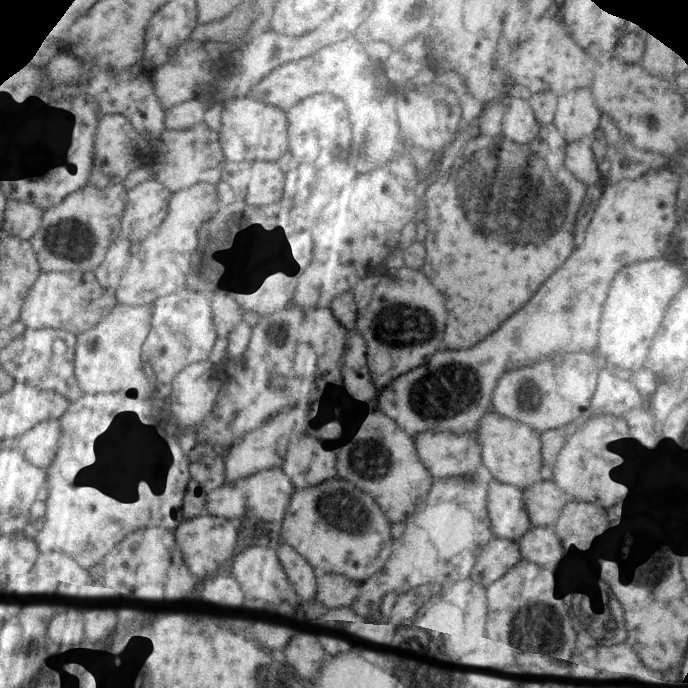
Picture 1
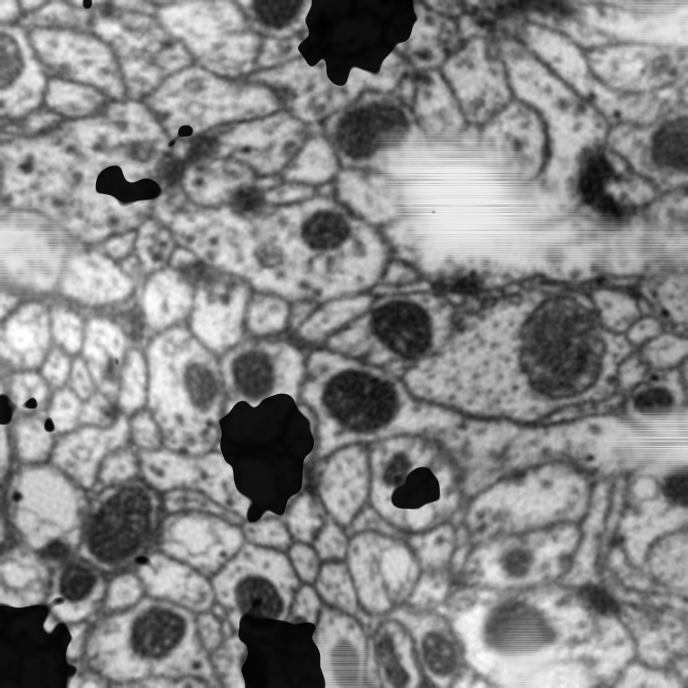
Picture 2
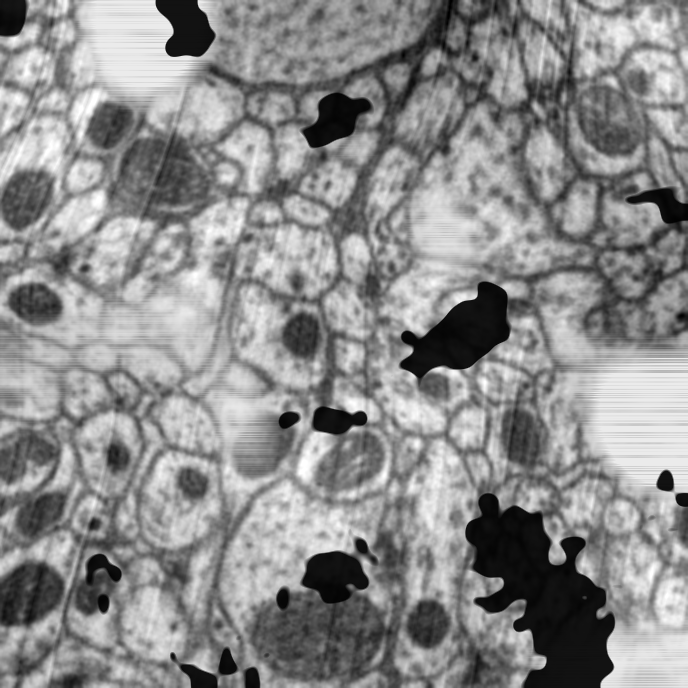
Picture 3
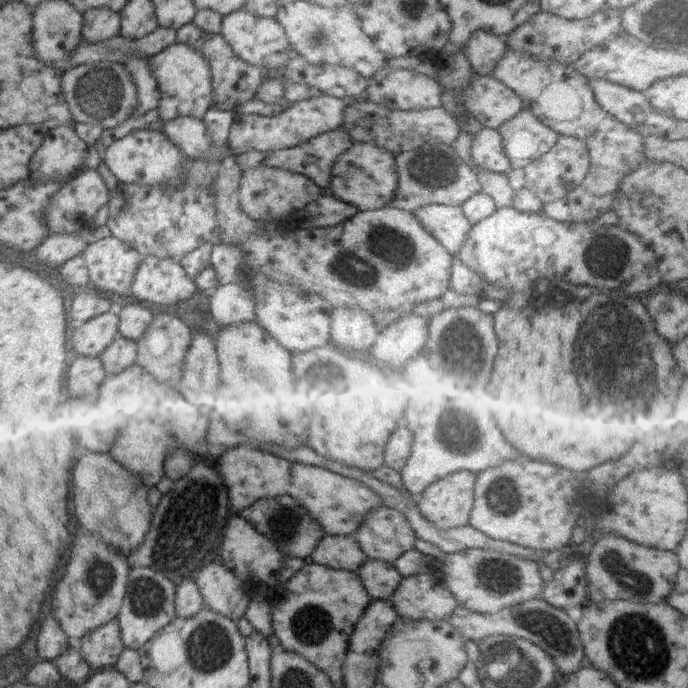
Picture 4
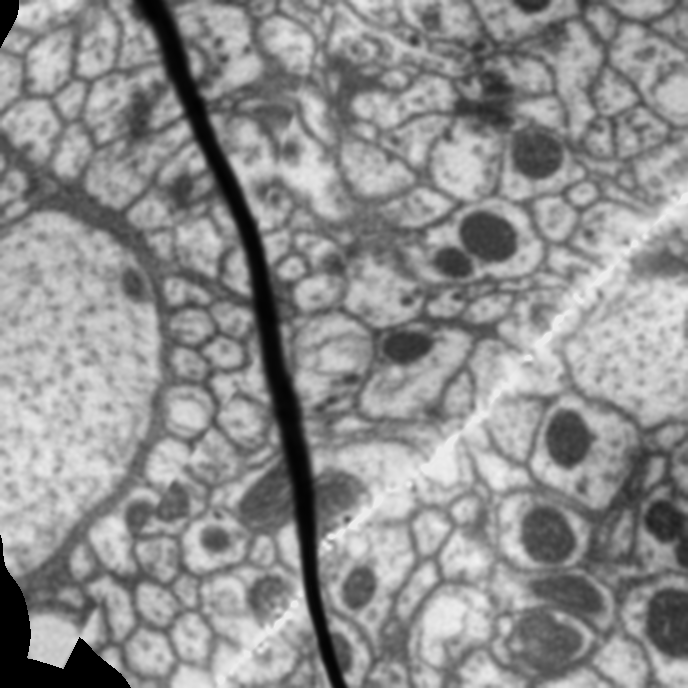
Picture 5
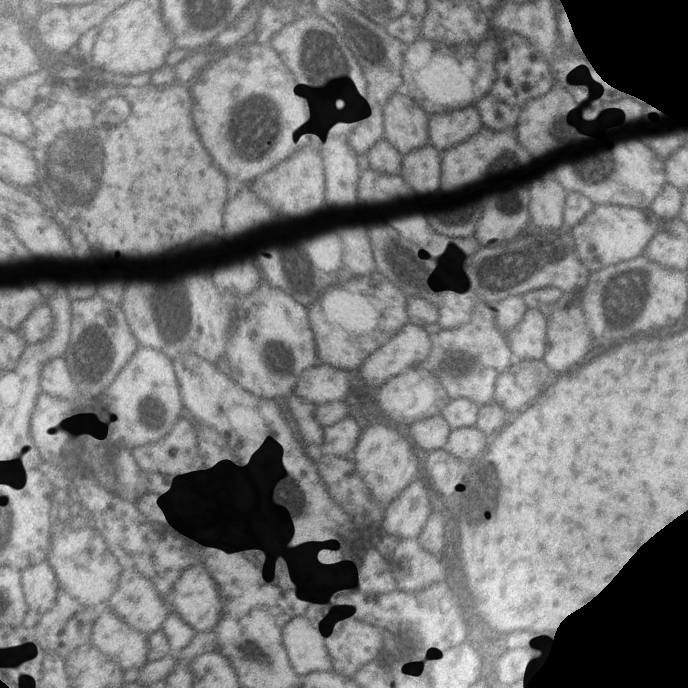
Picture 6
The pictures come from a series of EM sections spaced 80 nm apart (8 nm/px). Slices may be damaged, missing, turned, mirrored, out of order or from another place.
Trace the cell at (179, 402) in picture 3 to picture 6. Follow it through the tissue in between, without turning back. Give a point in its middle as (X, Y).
(300, 187)

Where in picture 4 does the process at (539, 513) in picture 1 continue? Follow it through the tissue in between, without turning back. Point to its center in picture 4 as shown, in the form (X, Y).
(412, 563)

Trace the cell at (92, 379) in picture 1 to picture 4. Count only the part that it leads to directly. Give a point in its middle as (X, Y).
(265, 134)

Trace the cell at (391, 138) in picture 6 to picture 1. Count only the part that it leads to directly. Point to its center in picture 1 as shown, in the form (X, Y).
(579, 526)

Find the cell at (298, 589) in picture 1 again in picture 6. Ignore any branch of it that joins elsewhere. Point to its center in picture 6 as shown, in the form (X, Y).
(410, 347)

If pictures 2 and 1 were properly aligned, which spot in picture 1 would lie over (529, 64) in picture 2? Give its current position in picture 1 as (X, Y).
(267, 80)

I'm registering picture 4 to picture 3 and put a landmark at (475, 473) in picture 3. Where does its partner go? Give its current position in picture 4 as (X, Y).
(478, 216)

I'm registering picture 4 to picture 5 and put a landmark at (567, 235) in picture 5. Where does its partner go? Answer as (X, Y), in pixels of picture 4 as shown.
(471, 247)

